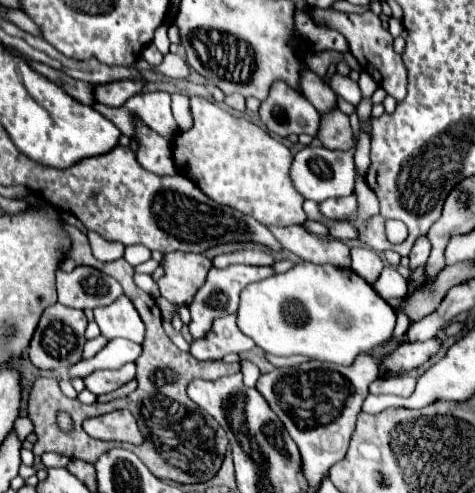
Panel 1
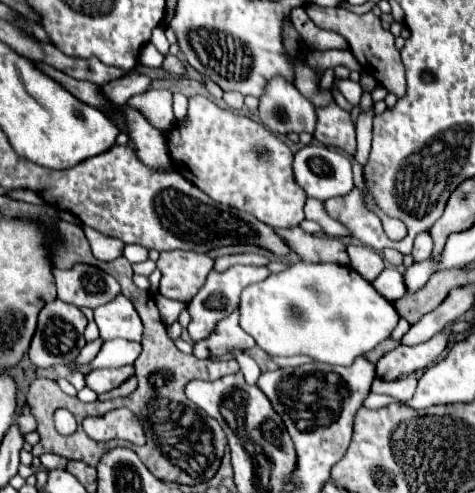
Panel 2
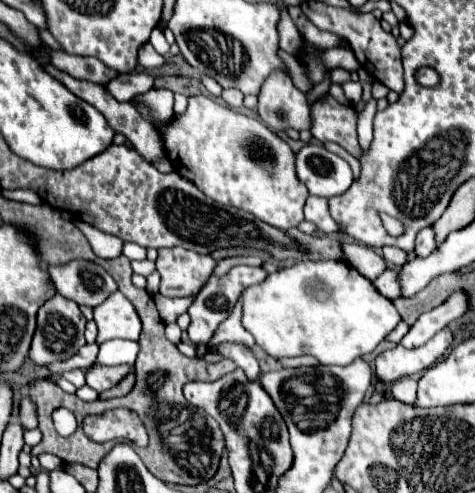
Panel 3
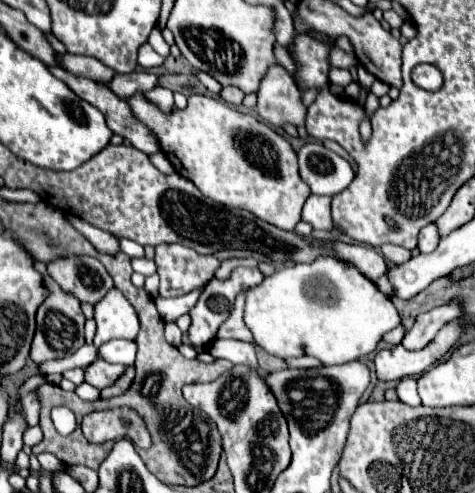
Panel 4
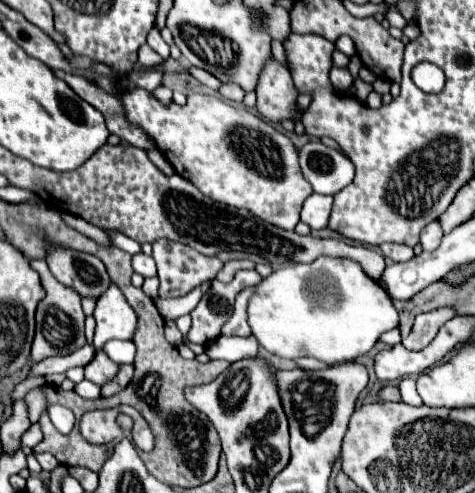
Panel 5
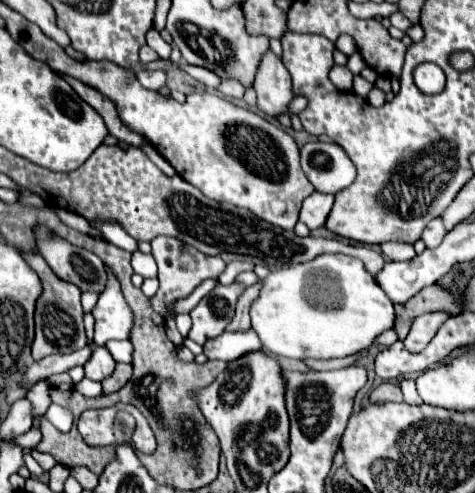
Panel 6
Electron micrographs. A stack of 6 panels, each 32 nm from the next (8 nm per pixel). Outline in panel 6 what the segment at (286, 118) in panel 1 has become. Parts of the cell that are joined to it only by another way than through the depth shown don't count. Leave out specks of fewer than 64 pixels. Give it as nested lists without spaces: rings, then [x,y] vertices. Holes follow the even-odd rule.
[[[268,52],[260,64],[260,72],[254,80],[254,90],[258,94],[258,110],[262,114],[268,118],[288,114],[288,106],[294,98],[290,72],[272,52]]]

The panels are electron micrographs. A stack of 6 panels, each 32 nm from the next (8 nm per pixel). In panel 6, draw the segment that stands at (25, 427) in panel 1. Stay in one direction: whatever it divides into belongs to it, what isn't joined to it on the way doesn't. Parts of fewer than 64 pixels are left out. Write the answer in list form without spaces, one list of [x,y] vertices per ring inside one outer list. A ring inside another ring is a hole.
[[[44,380],[44,382],[38,382],[34,388],[28,390],[26,398],[32,404],[32,418],[38,418],[38,416],[42,416],[48,410],[48,406],[50,406],[48,388],[50,388],[50,382]]]

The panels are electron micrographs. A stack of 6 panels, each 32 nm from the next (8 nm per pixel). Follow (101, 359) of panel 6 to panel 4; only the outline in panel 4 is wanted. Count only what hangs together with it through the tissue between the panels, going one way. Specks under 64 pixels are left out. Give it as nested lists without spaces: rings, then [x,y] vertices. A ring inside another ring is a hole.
[[[98,358],[94,364],[90,364],[86,368],[86,382],[98,390],[104,390],[104,388],[112,386],[124,374],[124,370],[126,370],[124,366],[104,364],[104,360]]]

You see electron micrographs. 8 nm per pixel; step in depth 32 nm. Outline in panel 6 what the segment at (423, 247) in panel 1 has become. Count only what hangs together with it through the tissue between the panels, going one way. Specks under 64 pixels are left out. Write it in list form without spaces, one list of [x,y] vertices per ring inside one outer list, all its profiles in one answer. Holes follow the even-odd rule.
[[[442,218],[432,220],[432,222],[424,228],[424,232],[422,232],[424,246],[426,246],[426,248],[436,248],[436,246],[442,242],[444,234],[446,234],[446,230],[444,230],[444,224],[442,224]]]

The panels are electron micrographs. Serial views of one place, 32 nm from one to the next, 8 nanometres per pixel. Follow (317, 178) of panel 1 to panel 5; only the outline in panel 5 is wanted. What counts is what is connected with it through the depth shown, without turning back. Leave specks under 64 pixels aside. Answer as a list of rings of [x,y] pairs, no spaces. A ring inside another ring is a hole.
[[[312,140],[300,148],[300,168],[316,194],[338,194],[354,180],[354,164],[340,152]]]

